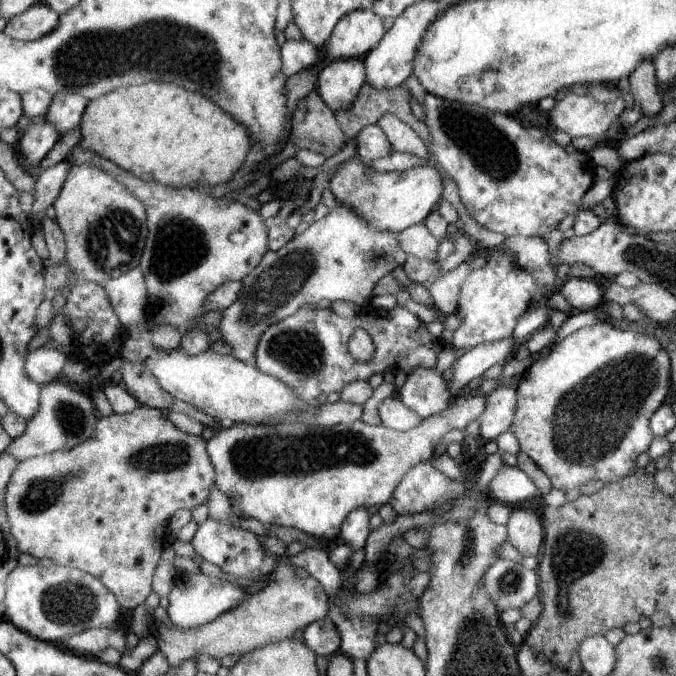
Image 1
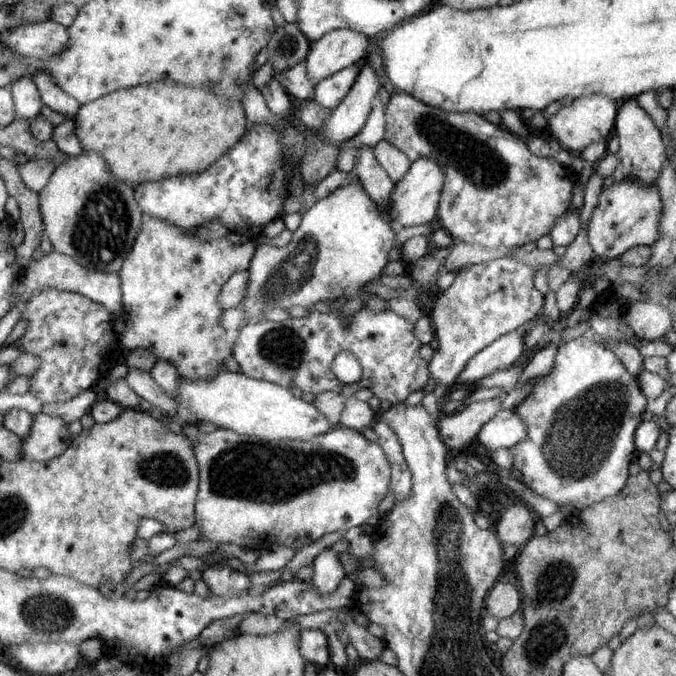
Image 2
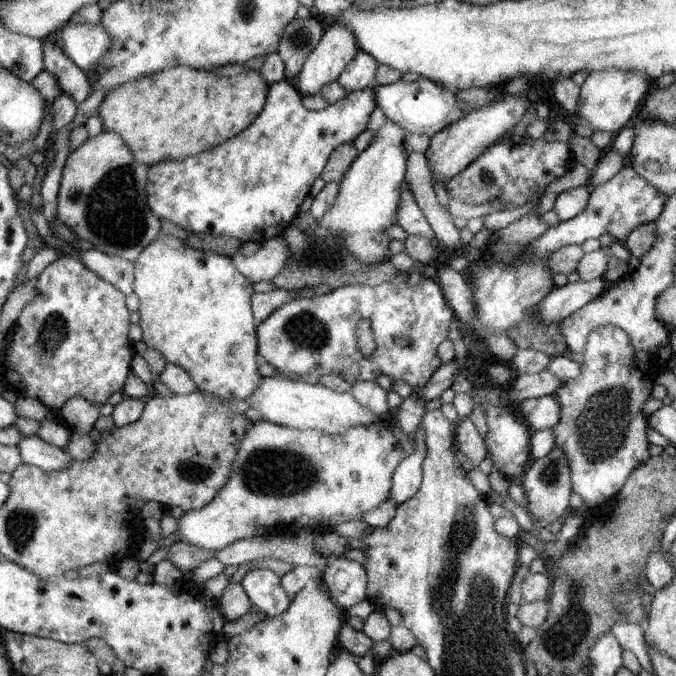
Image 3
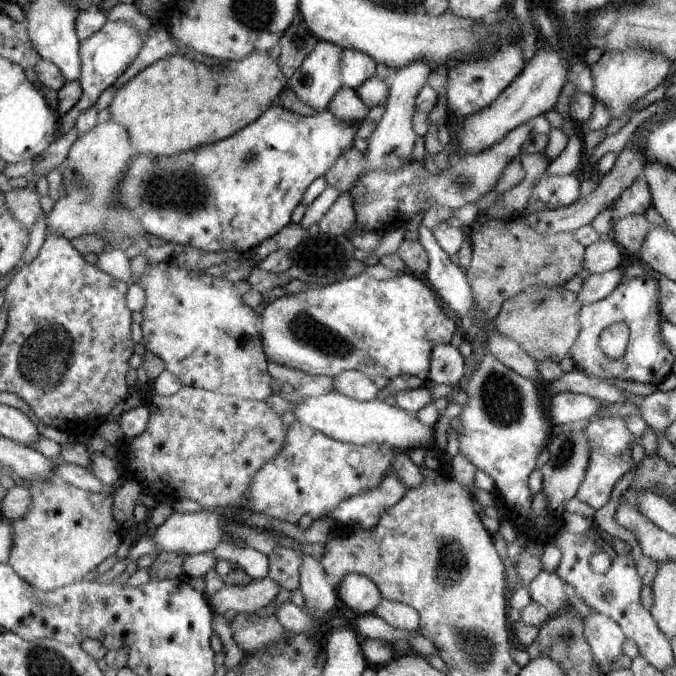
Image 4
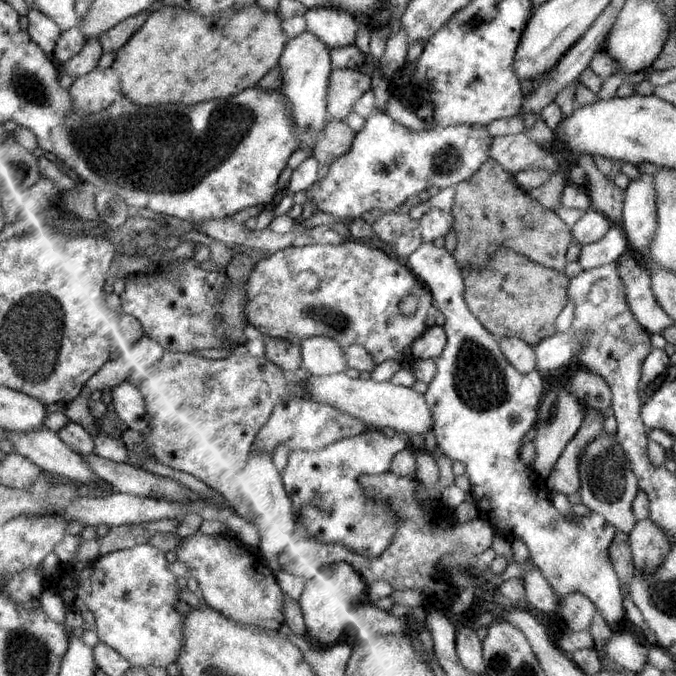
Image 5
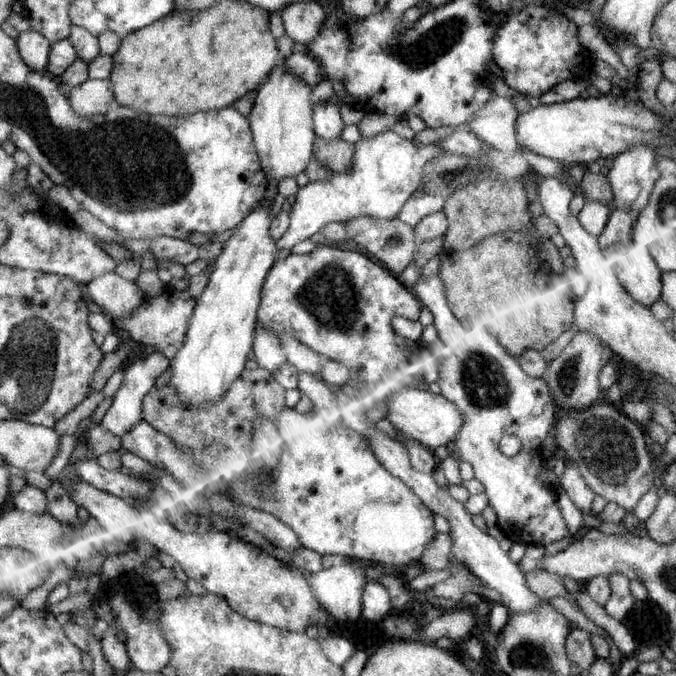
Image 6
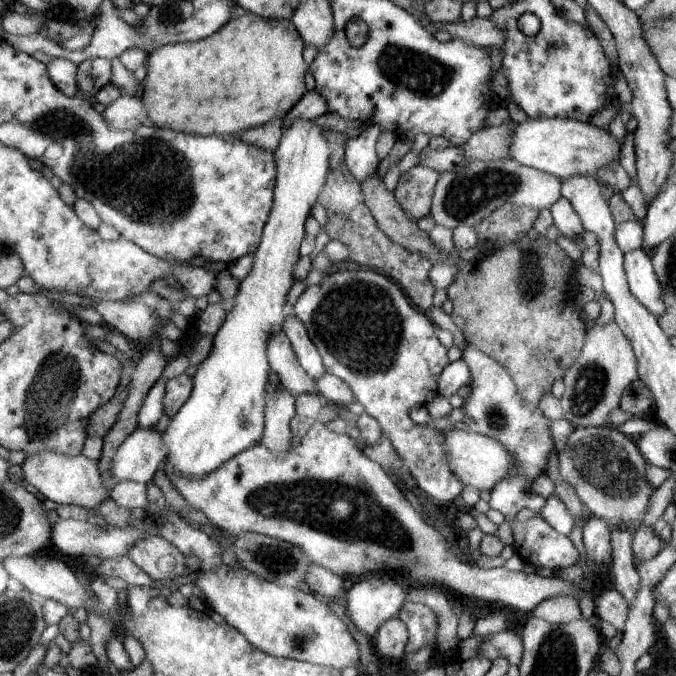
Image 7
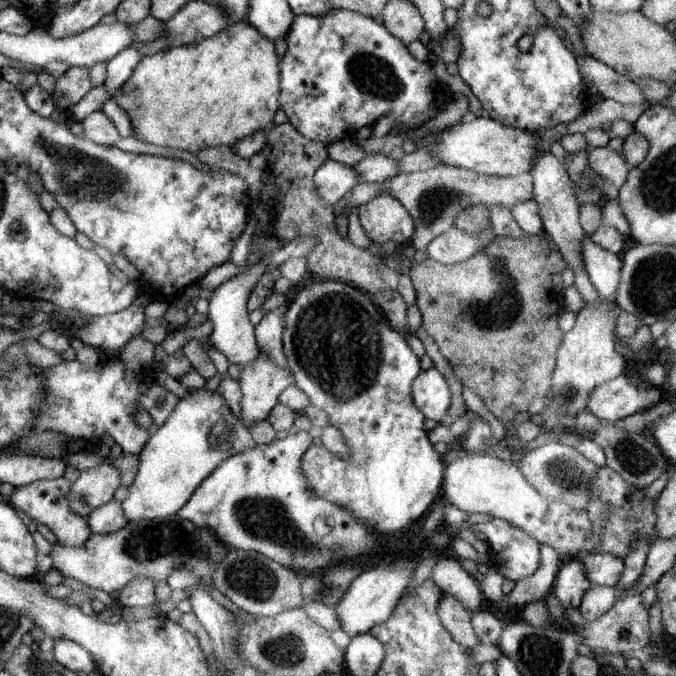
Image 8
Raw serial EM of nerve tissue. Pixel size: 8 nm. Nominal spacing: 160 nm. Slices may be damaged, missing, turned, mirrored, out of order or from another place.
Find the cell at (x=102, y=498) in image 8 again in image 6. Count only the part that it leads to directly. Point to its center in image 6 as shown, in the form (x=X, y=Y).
(x=140, y=376)

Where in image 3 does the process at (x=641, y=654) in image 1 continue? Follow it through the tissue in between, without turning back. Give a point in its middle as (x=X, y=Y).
(x=675, y=626)

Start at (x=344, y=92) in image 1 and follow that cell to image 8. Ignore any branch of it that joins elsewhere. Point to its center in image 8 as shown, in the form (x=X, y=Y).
(x=269, y=10)

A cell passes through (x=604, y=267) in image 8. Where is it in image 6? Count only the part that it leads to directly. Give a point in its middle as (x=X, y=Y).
(x=634, y=266)

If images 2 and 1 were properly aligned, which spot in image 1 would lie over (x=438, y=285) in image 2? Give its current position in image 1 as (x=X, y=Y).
(x=454, y=273)

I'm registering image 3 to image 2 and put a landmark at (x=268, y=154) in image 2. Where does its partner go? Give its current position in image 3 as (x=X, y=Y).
(x=282, y=145)

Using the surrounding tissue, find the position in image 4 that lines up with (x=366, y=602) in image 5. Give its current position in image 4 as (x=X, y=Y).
(x=398, y=631)

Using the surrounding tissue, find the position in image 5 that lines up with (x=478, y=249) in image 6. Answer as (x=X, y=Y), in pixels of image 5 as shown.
(x=485, y=248)

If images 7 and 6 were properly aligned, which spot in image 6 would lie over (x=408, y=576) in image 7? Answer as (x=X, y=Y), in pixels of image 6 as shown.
(x=392, y=549)

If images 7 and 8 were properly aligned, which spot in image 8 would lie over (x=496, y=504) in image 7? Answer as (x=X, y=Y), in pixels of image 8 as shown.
(x=472, y=516)

